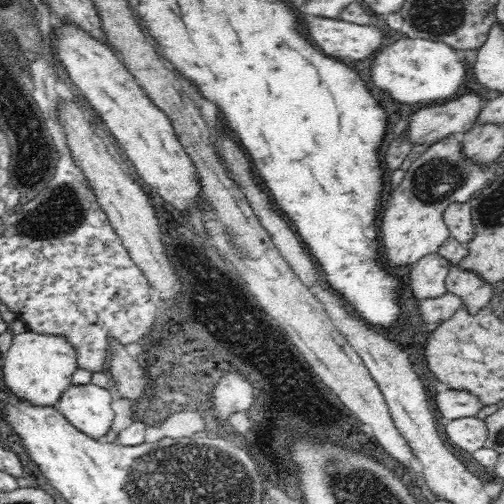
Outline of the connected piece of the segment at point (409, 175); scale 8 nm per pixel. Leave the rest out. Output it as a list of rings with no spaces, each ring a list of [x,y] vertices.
[[[448,136],[448,144],[438,141],[417,158],[405,172],[397,189],[389,194],[382,218],[378,244],[382,249],[385,268],[402,268],[414,265],[421,258],[436,253],[449,235],[449,228],[443,219],[443,212],[454,202],[468,202],[496,175],[496,167],[482,169],[464,157],[460,143]]]

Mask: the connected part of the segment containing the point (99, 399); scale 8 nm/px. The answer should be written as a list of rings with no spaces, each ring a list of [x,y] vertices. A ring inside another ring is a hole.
[[[92,383],[72,385],[60,397],[61,413],[82,434],[105,440],[112,426],[112,395],[108,388]]]

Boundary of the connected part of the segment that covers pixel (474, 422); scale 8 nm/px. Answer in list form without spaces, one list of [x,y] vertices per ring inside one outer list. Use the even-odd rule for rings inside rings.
[[[464,417],[448,421],[444,426],[444,432],[452,444],[466,450],[466,452],[480,450],[484,447],[488,437],[486,423],[476,417]]]

